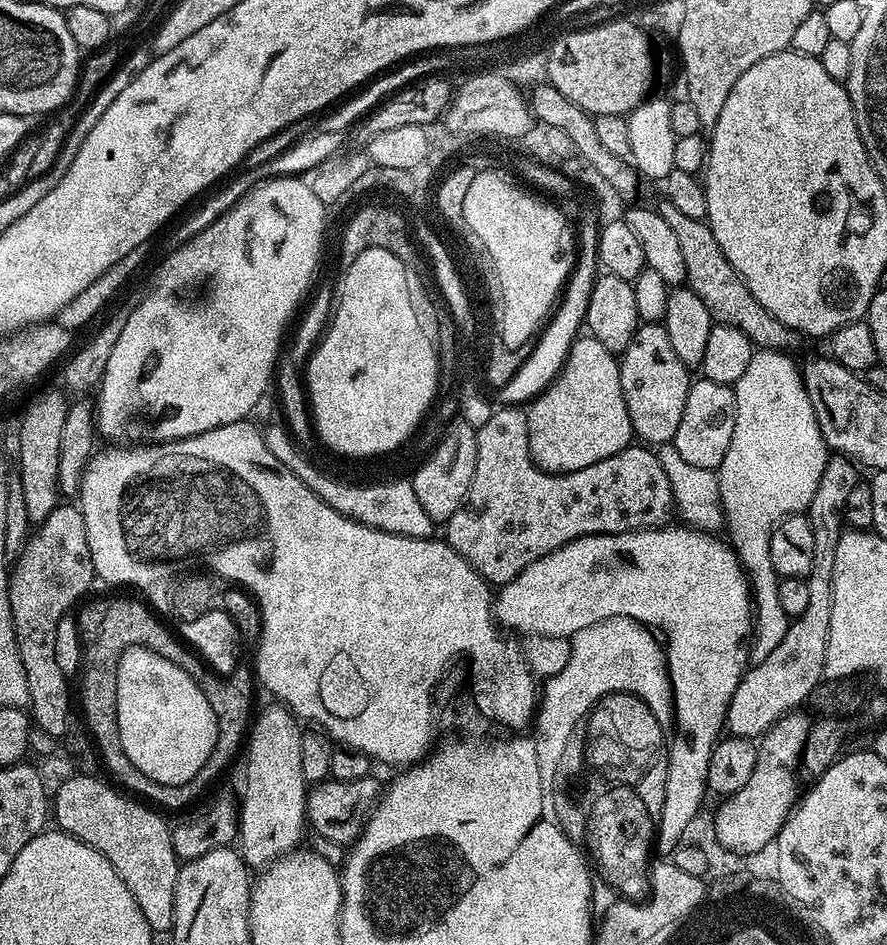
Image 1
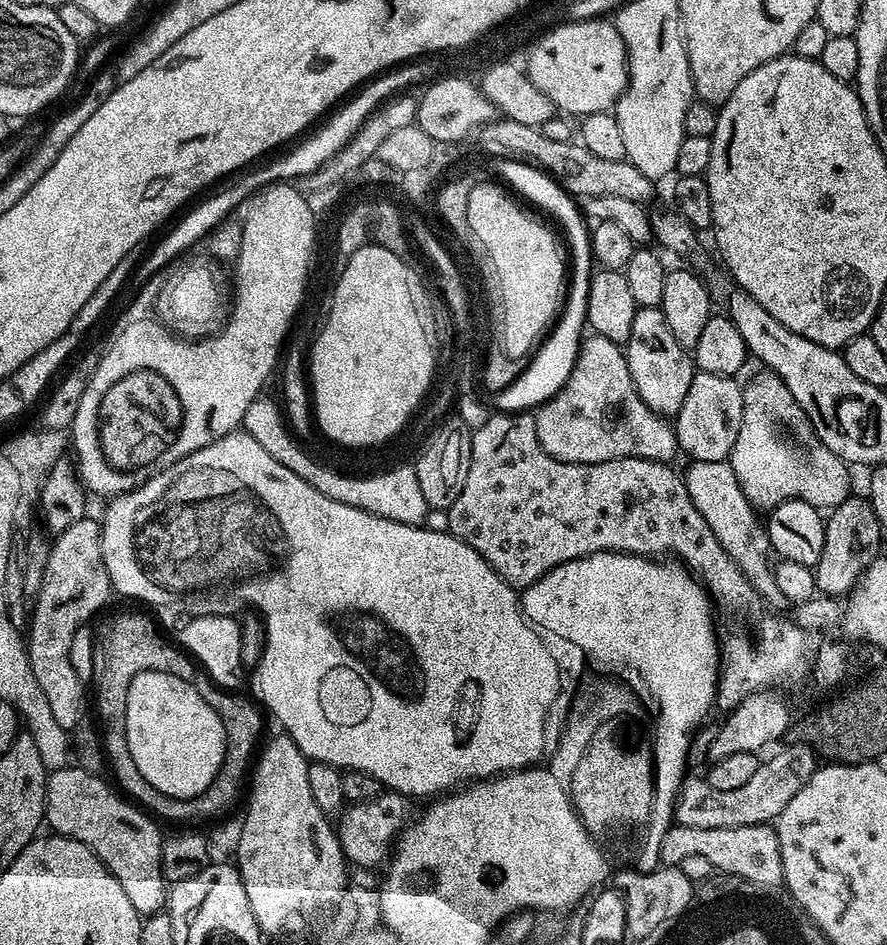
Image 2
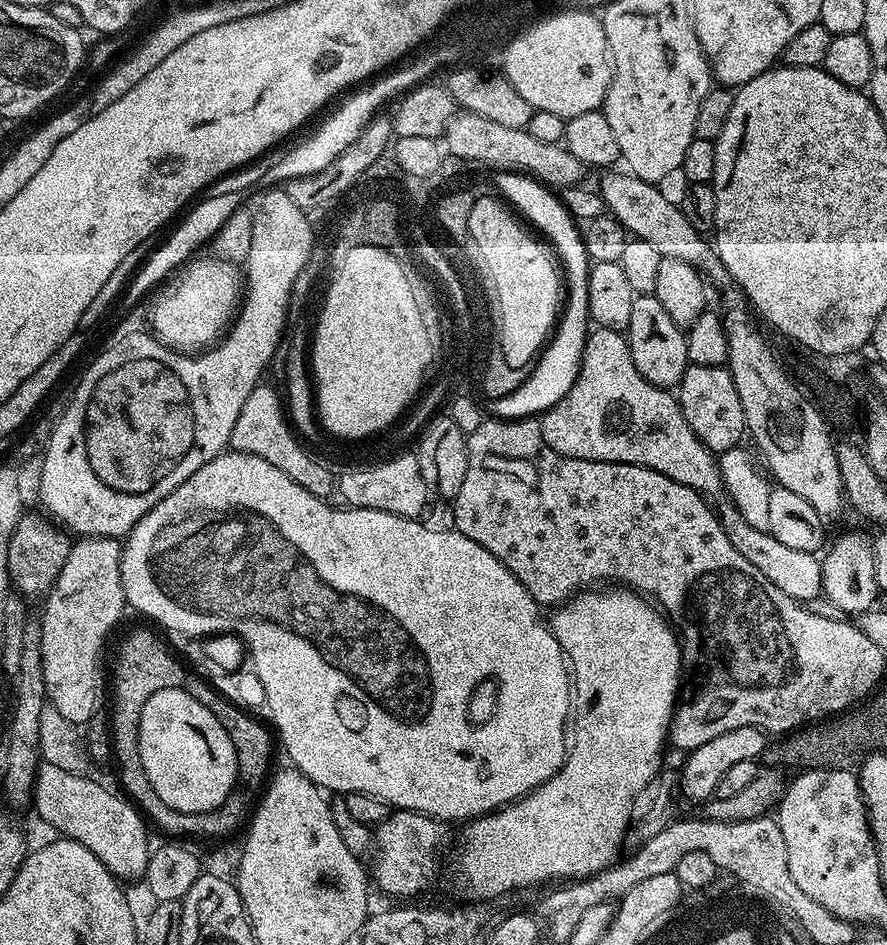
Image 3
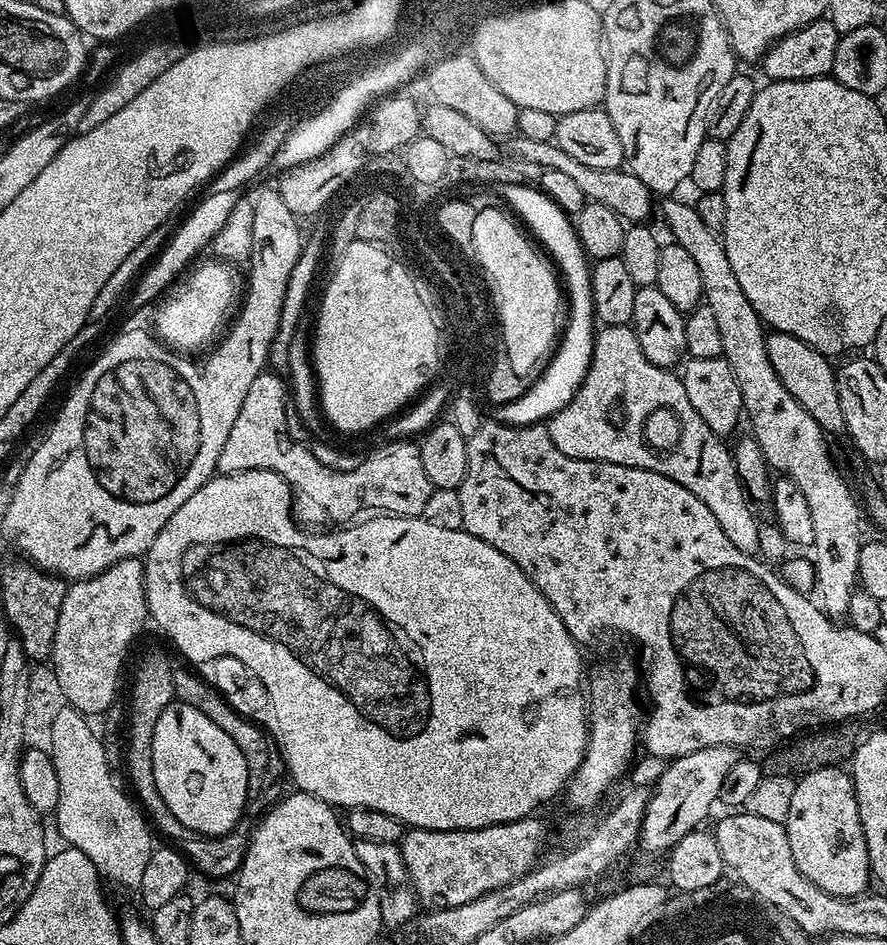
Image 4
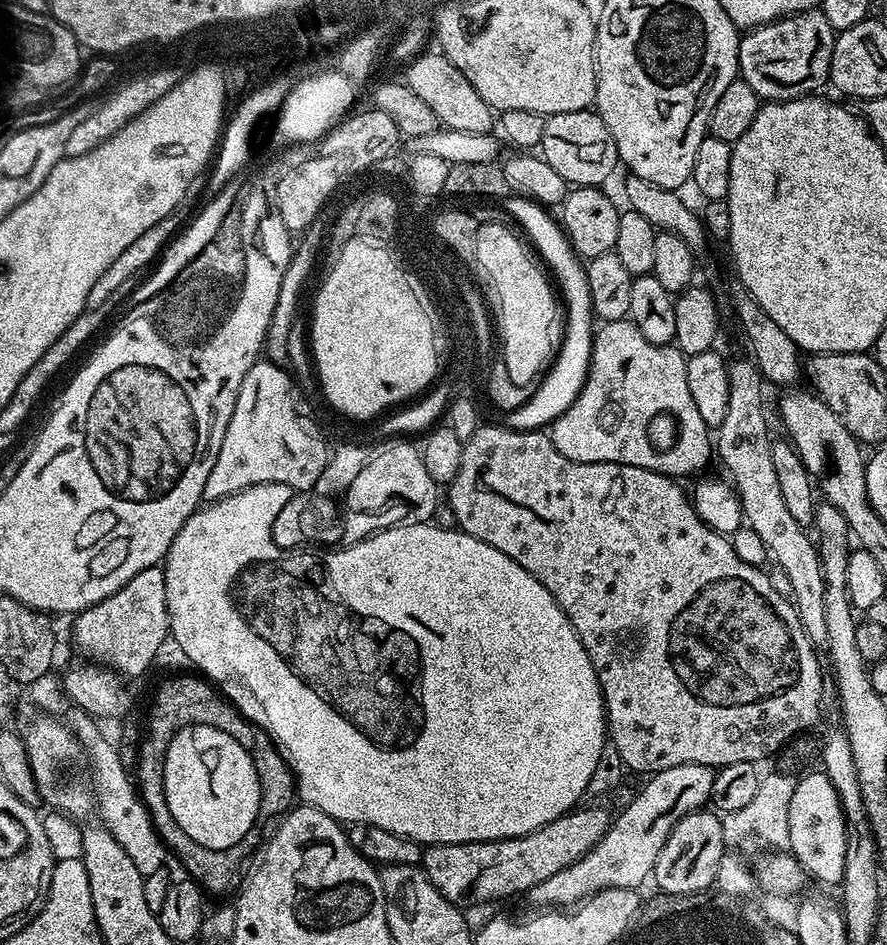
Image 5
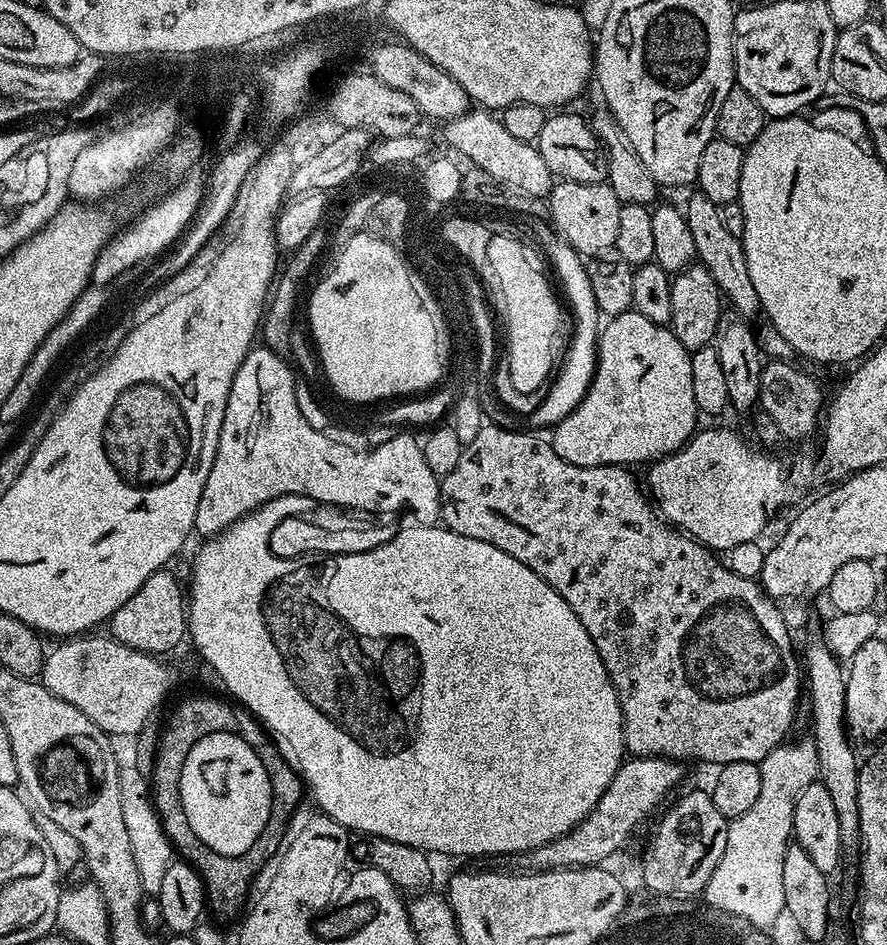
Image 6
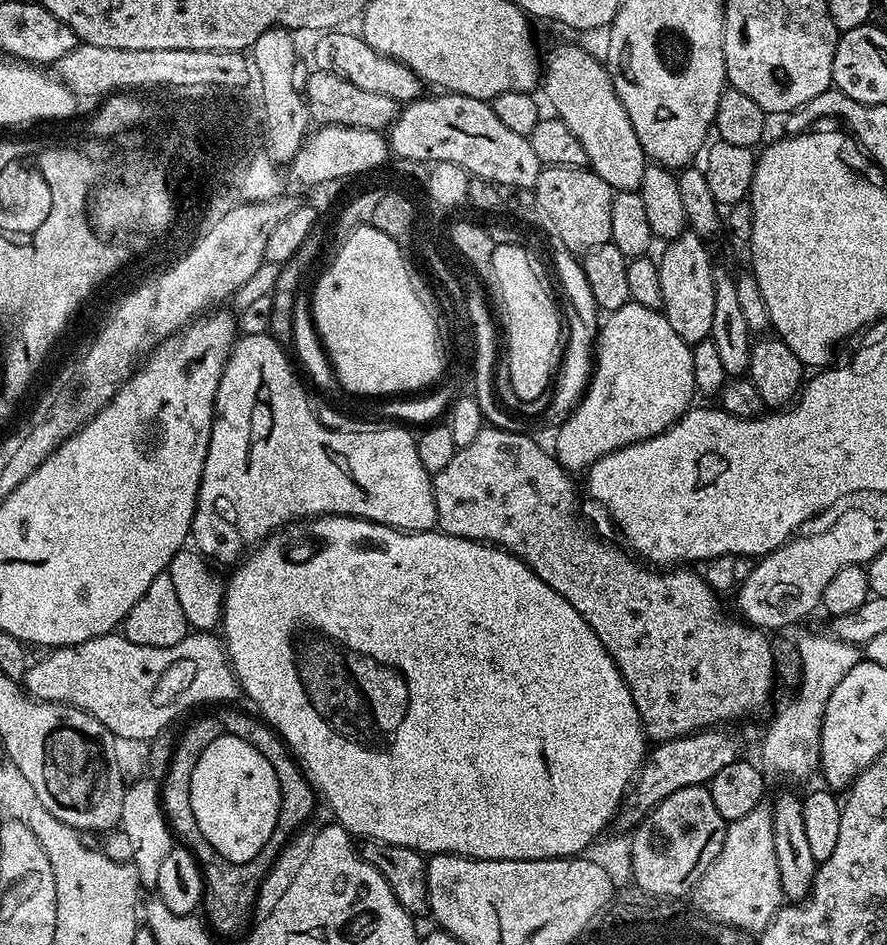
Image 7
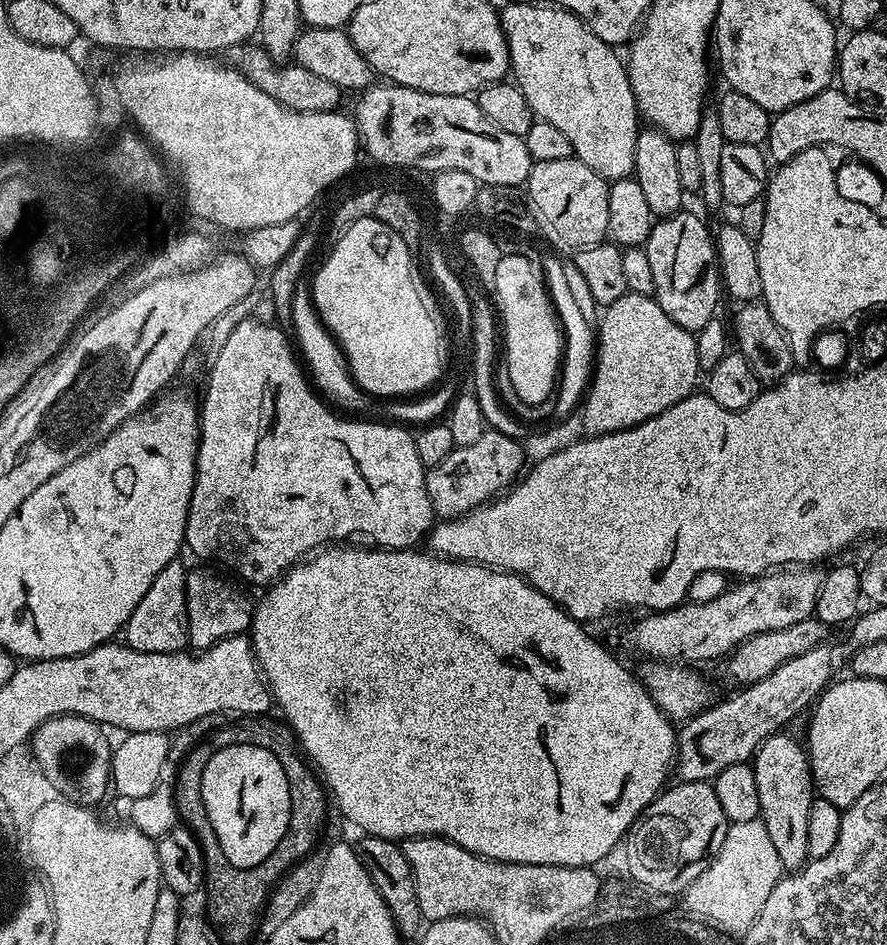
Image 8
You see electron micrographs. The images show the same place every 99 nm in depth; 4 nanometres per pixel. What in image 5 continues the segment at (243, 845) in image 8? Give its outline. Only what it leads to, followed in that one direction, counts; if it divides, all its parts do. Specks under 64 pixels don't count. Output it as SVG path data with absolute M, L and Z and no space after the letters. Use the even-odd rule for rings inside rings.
M188 724L176 731L166 750L164 789L174 822L199 846L215 852L240 843L258 818L260 787L251 751L212 726Z

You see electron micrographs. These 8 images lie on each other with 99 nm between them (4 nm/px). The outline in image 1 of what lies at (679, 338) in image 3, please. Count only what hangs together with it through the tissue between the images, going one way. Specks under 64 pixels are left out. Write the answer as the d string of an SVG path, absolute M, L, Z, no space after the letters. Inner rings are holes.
M641 323L634 338L619 357L622 394L626 398L626 410L630 414L632 431L645 445L659 446L675 441L678 422L682 422L682 410L686 410L686 398L690 383L690 369L674 354L670 346L670 334L663 323Z

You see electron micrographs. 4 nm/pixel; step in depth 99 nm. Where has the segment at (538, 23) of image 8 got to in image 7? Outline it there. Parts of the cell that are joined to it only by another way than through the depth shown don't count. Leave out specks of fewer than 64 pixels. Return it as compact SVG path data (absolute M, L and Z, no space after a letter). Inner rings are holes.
M560 44L552 53L548 60L542 64L542 88L548 95L548 100L552 103L555 115L566 126L570 126L570 131L574 138L582 142L582 150L586 150L588 159L587 167L602 178L616 192L635 192L642 182L642 174L646 167L646 157L642 146L638 142L638 134L634 134L634 126L630 126L630 118L626 114L626 106L618 98L618 94L612 85L612 79L608 77L608 69L603 63L600 64L584 48L579 48L576 44Z

